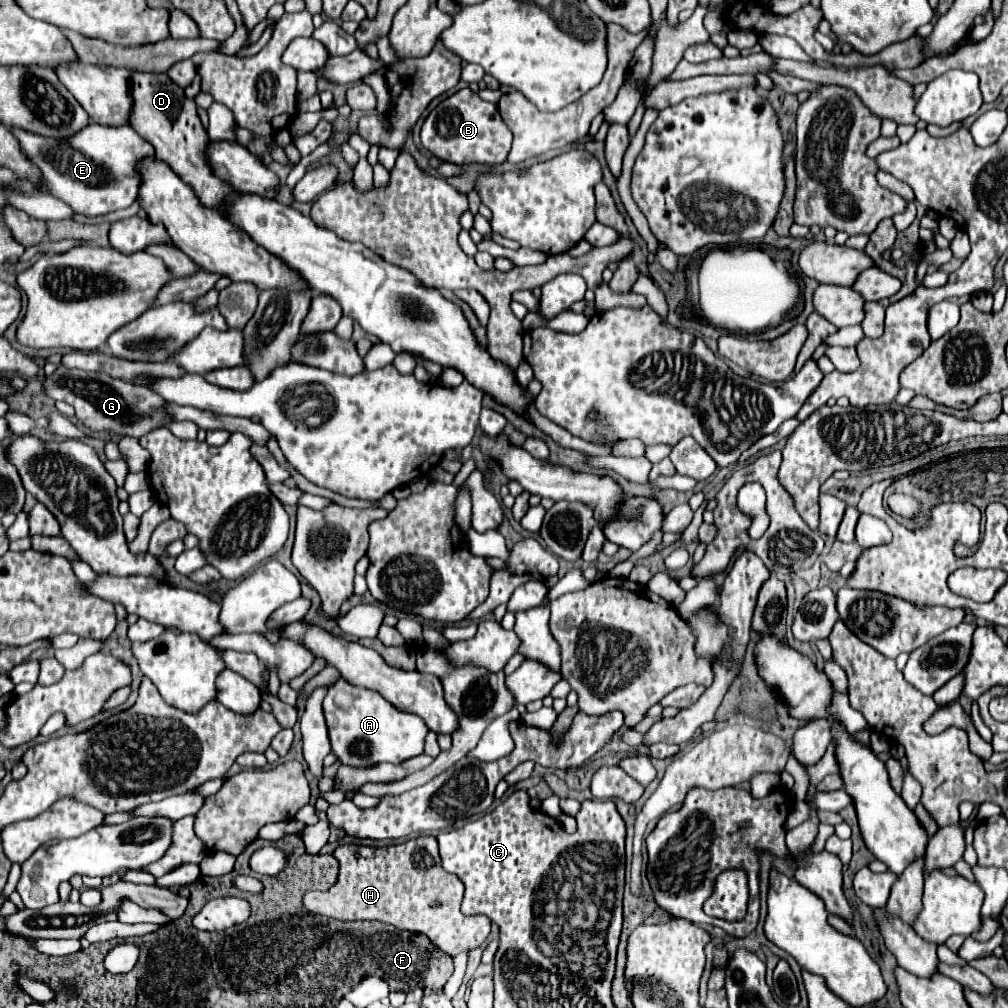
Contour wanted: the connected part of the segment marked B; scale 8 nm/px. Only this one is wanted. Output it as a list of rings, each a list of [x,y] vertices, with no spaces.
[[[469,87],[441,101],[421,125],[421,143],[431,155],[449,163],[503,163],[511,149],[513,133],[501,121],[497,105],[483,101]]]

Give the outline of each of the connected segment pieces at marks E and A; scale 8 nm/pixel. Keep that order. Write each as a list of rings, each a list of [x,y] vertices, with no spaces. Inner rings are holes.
[[[89,123],[69,139],[47,139],[23,129],[13,129],[13,133],[25,155],[41,169],[49,193],[87,217],[99,217],[129,207],[139,195],[139,163],[143,159],[157,159],[153,145],[131,127]]]
[[[339,679],[327,687],[327,699],[323,703],[323,713],[329,729],[329,739],[333,753],[341,763],[355,767],[369,767],[375,763],[401,763],[423,753],[425,735],[429,727],[421,717],[395,709],[377,691],[361,689]]]

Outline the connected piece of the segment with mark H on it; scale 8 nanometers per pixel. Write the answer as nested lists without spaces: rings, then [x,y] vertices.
[[[419,835],[407,839],[403,843],[387,845],[387,847],[371,847],[371,845],[355,845],[345,843],[335,849],[335,859],[339,861],[339,879],[327,891],[309,891],[303,897],[305,909],[317,915],[341,919],[341,921],[383,921],[395,925],[397,929],[407,929],[415,933],[423,933],[431,939],[435,947],[445,951],[447,955],[457,955],[461,951],[471,951],[479,947],[487,935],[491,921],[485,915],[463,915],[461,899],[463,899],[463,883],[457,875],[445,873],[441,869],[437,839],[433,835]]]

